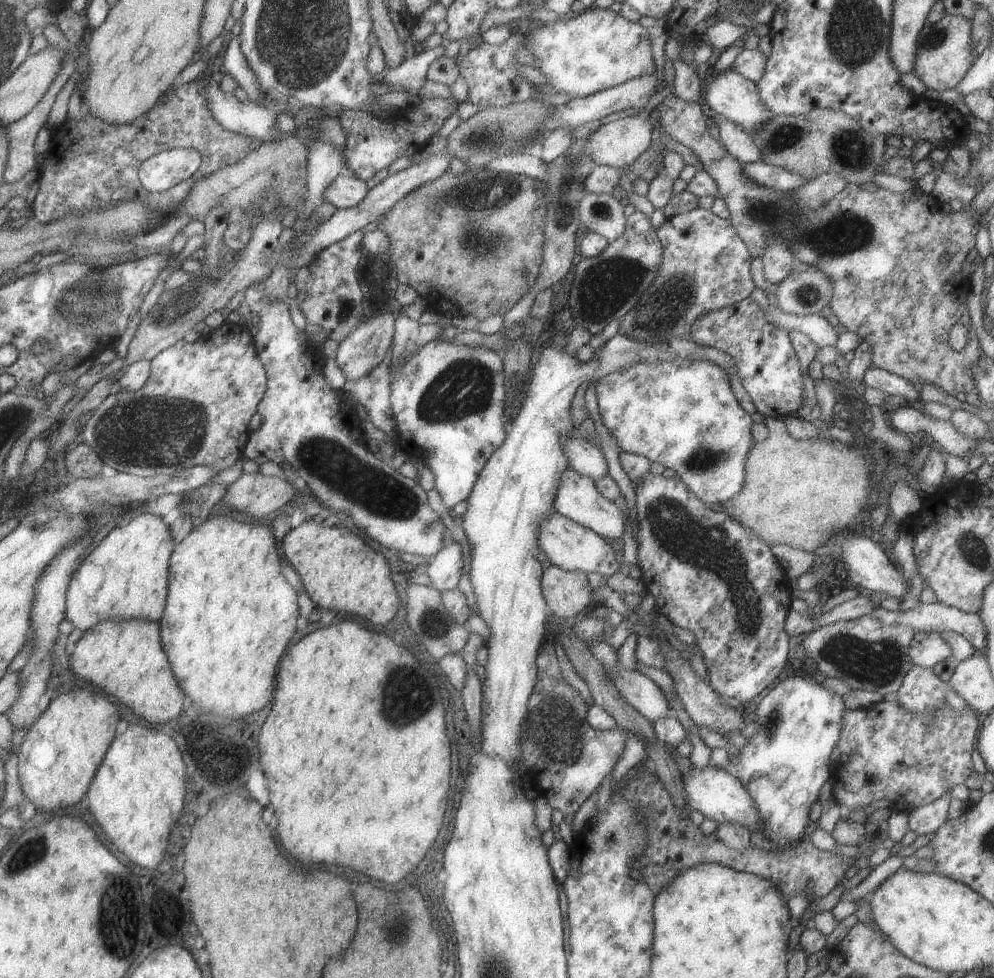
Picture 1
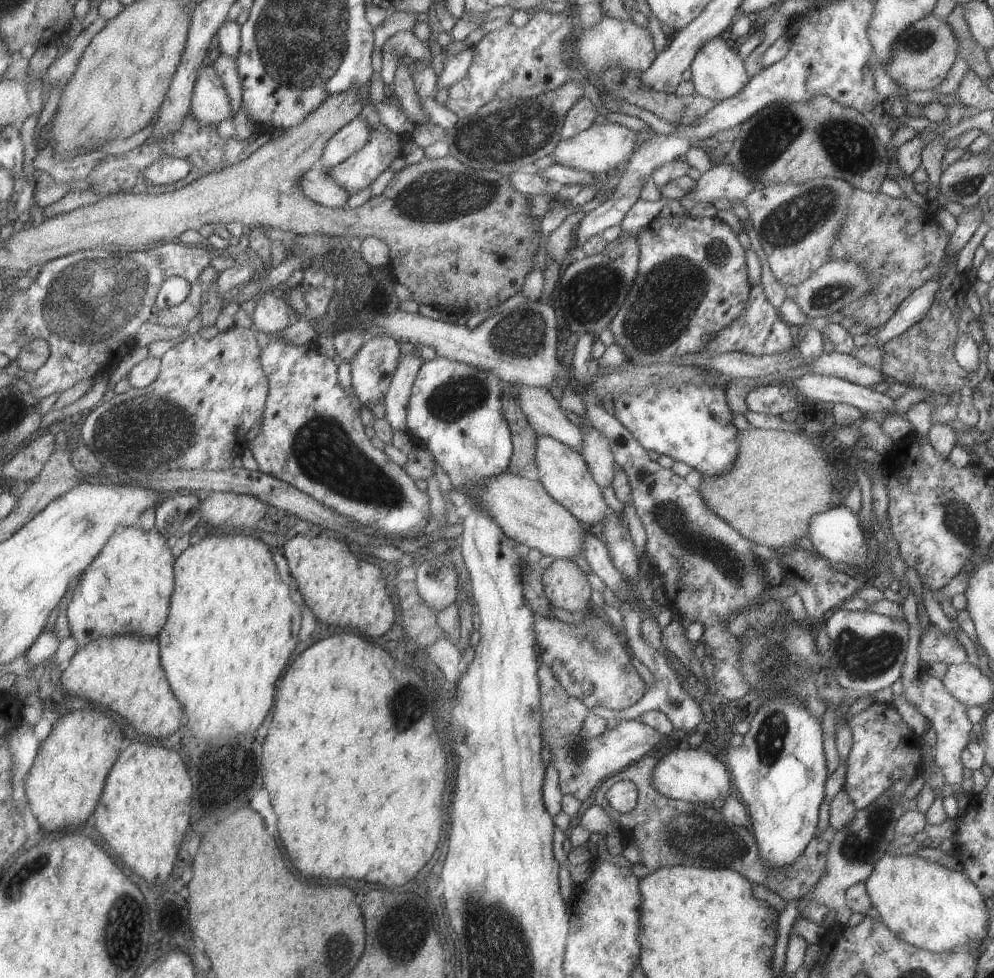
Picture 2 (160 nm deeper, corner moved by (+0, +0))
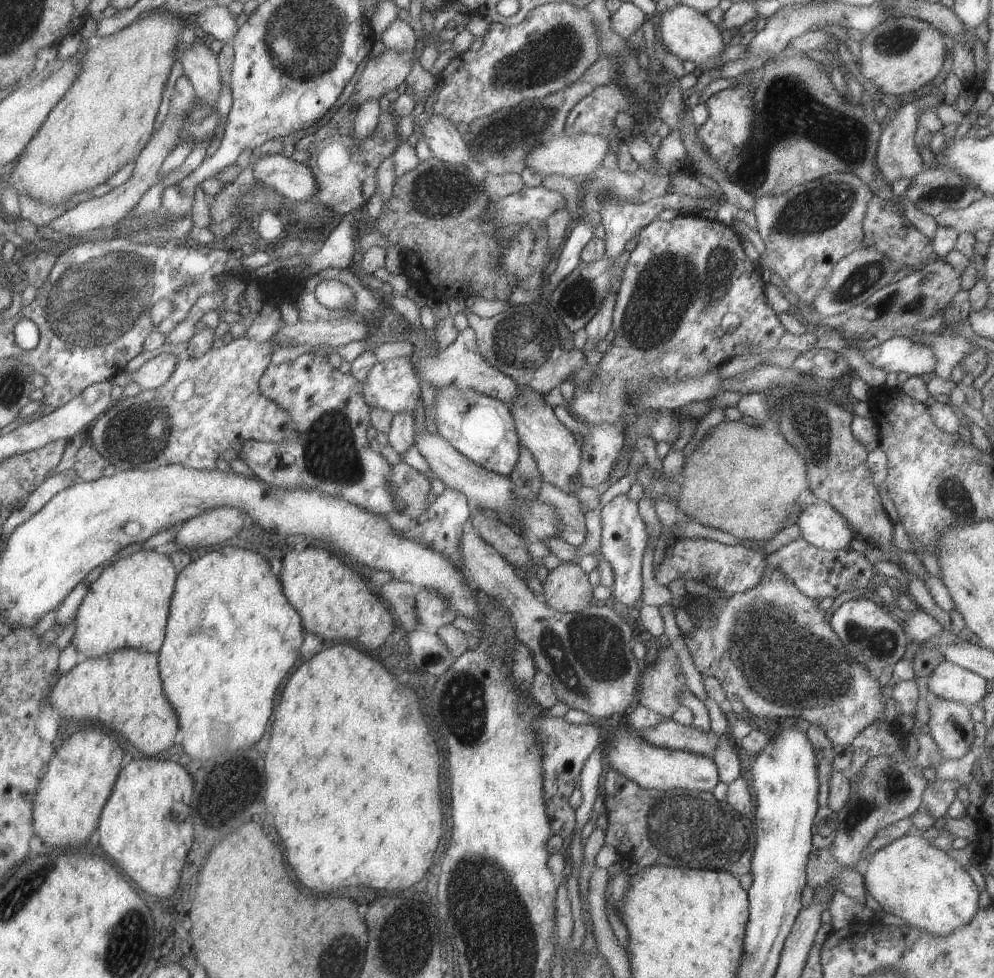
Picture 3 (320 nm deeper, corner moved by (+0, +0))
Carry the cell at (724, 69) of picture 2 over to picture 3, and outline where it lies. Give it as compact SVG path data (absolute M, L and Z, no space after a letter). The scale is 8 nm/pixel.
M673 6L669 12L663 12L659 18L659 36L667 49L667 54L681 61L691 61L695 68L700 68L701 73L720 68L725 64L720 60L723 43L717 26L709 22L706 14L697 12L689 6Z

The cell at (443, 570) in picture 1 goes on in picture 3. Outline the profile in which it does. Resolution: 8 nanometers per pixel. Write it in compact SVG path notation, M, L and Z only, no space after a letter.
M420 588L416 593L415 603L420 627L429 632L434 632L439 626L457 619L455 612L447 606L447 602L433 590Z

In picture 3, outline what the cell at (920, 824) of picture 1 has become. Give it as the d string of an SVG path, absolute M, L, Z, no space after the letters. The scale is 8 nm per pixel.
M905 817L893 824L880 828L876 834L872 836L872 839L864 846L864 850L861 851L860 854L860 859L854 864L852 870L857 871L860 875L862 875L875 851L878 851L886 844L893 842L896 838L906 835L912 831L913 826L910 817Z

